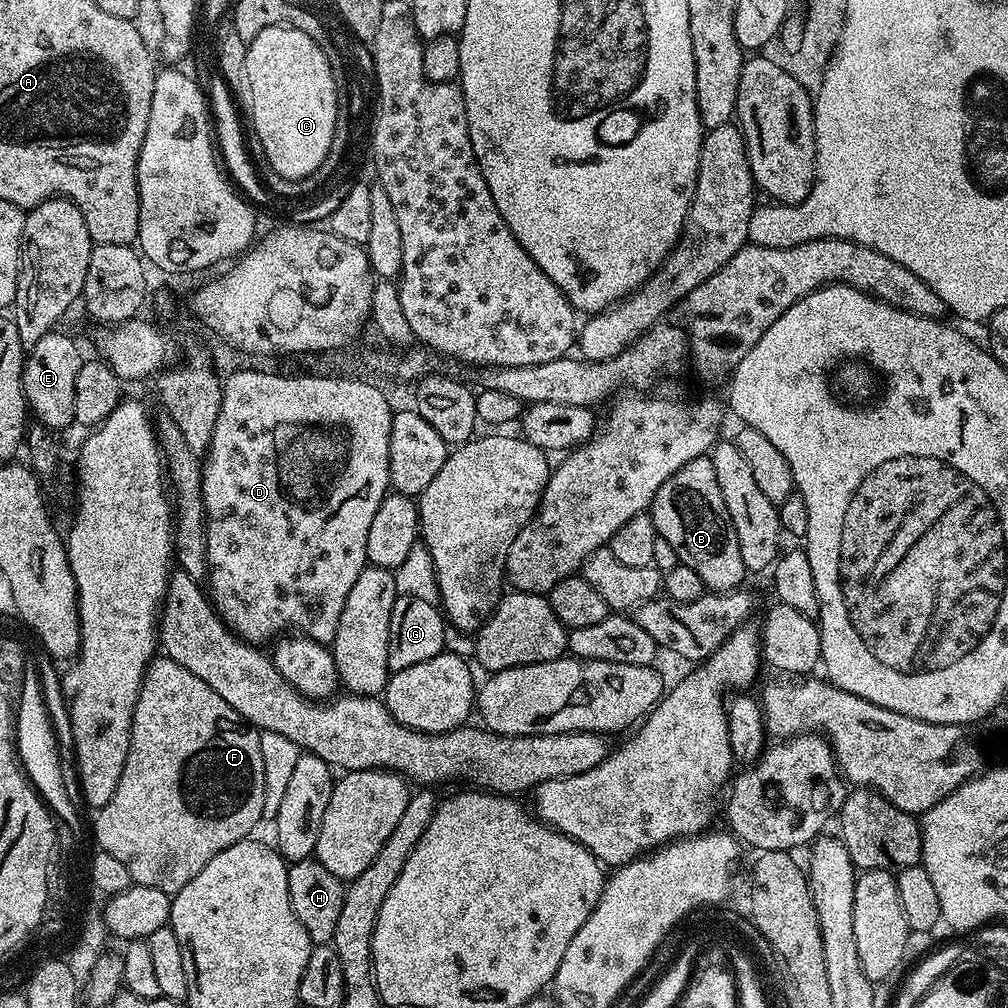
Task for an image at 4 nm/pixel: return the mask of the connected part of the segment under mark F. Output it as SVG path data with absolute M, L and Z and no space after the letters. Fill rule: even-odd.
M160 654L153 659L152 663L144 669L144 681L140 687L140 693L134 706L132 715L132 733L130 734L130 746L126 754L126 766L122 770L122 778L118 778L118 790L114 790L114 798L106 802L95 813L96 816L96 840L99 851L111 854L113 858L118 858L126 862L126 870L130 870L130 878L133 884L142 886L154 886L158 890L169 894L178 894L186 882L190 882L222 850L234 846L234 842L247 840L253 835L256 823L264 816L264 791L266 790L266 778L262 770L262 742L260 732L247 724L202 678L194 678L186 666L178 666L166 655Z

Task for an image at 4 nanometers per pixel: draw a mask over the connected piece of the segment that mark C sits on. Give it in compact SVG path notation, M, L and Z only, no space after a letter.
M287 24L262 30L247 46L244 80L252 103L251 131L256 132L273 172L283 180L306 178L322 166L338 122L330 62L310 34Z

